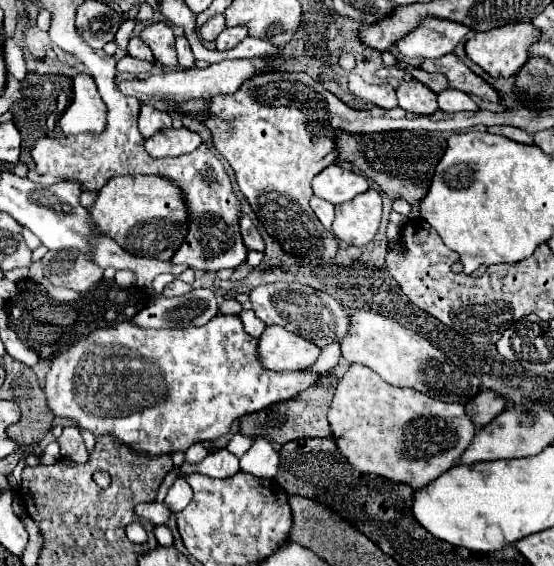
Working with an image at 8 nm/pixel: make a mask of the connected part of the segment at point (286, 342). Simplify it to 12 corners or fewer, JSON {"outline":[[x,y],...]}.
{"outline":[[276,325],[258,341],[272,371],[302,371],[318,355],[314,343]]}

